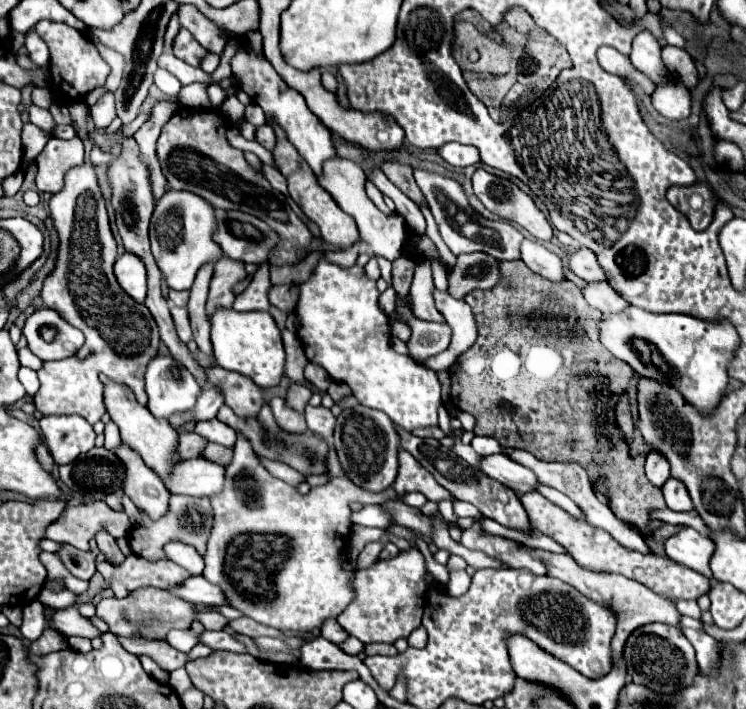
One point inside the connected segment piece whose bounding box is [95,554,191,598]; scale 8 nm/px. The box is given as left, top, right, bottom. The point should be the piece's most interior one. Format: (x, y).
(134, 572)

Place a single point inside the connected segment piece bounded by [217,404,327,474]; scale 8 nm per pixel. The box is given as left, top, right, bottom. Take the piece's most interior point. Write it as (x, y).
(268, 440)

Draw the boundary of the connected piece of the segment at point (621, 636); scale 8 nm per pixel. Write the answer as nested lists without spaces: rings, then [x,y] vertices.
[[[533,548],[533,554],[537,554],[537,558],[541,558],[541,562],[545,562],[545,566],[549,566],[549,570],[547,570],[549,576],[571,584],[587,598],[601,602],[601,606],[617,606],[617,630],[613,636],[613,666],[617,666],[617,662],[621,658],[621,646],[623,646],[625,638],[637,626],[647,624],[651,620],[651,622],[663,622],[663,624],[681,628],[681,612],[677,610],[675,600],[663,598],[663,596],[651,592],[647,586],[643,586],[631,578],[625,578],[621,574],[603,574],[603,572],[593,572],[593,570],[581,568],[573,558],[569,558],[569,554],[555,554],[555,552],[547,552],[541,548]]]

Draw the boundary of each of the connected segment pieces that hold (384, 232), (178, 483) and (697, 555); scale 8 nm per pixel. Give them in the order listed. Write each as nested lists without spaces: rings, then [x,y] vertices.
[[[333,158],[333,160],[325,162],[325,172],[319,178],[319,184],[333,196],[333,200],[341,206],[341,210],[347,212],[357,222],[361,240],[369,246],[371,254],[373,256],[383,256],[387,260],[395,260],[395,258],[401,256],[401,248],[403,248],[403,244],[407,240],[405,222],[403,222],[403,218],[399,214],[385,216],[369,200],[369,196],[365,194],[365,182],[367,182],[367,178],[365,178],[363,170],[355,162],[349,162],[345,158]]]
[[[193,458],[175,466],[167,488],[171,494],[213,496],[223,490],[223,484],[225,466],[217,466],[217,462],[207,462],[205,458]]]
[[[685,528],[665,542],[665,552],[673,562],[689,566],[707,578],[713,578],[709,560],[715,552],[715,544],[709,540],[709,536],[701,536],[693,528]]]

